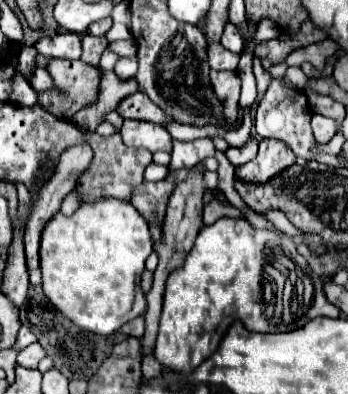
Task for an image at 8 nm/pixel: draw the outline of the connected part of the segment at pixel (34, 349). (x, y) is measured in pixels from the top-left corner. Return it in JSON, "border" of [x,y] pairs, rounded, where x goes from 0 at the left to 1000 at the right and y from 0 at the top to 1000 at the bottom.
{"border":[[[103,868],[103,873],[86,873],[86,878],[75,878],[75,883],[57,888],[52,924],[69,929],[69,934],[80,934],[80,939],[98,939],[98,934],[109,934],[109,919],[126,904],[132,904],[132,888]]]}

